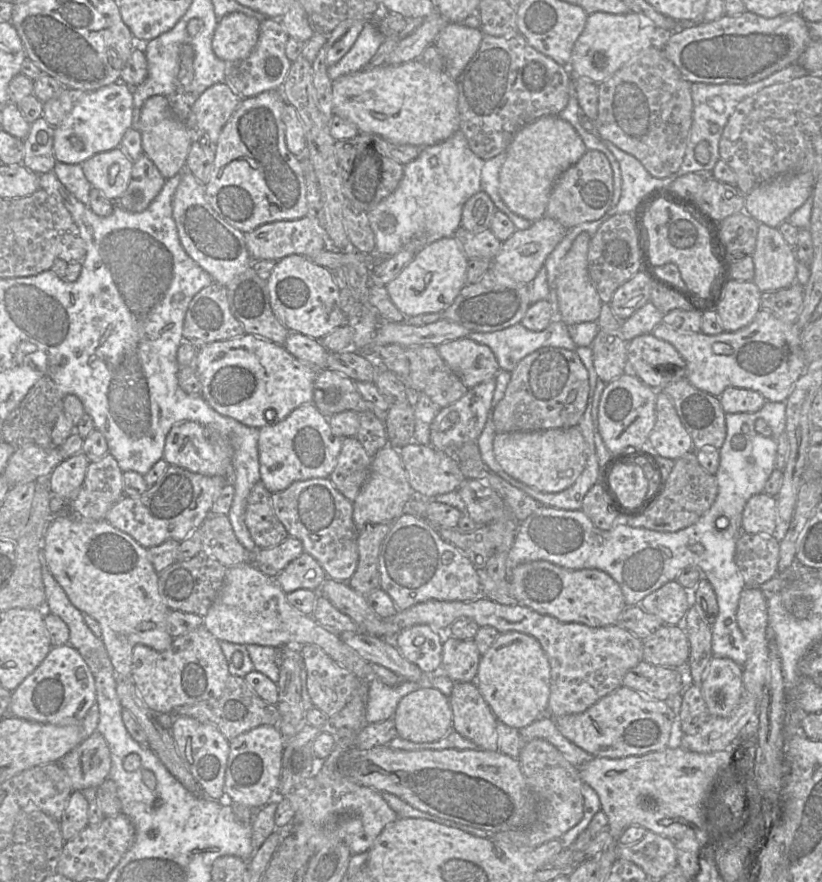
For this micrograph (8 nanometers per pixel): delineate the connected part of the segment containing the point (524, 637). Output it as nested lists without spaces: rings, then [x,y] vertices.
[[[507,631],[499,633],[489,649],[481,655],[475,683],[498,721],[522,729],[548,714],[550,674],[549,661],[537,639],[522,632]]]

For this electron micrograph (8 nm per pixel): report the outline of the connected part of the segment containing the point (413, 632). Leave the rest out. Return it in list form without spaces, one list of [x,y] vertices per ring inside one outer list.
[[[421,624],[402,630],[392,641],[408,661],[417,665],[425,674],[435,674],[441,669],[443,642],[449,637],[452,637],[450,627],[436,630],[429,625]]]

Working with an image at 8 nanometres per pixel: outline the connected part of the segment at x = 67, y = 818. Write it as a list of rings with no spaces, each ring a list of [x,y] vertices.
[[[73,791],[60,820],[60,830],[65,841],[75,837],[88,825],[89,802],[82,791]]]

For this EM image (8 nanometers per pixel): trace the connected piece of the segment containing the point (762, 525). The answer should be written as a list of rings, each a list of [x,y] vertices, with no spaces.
[[[764,492],[752,496],[742,512],[742,531],[772,535],[778,527],[776,496]]]

